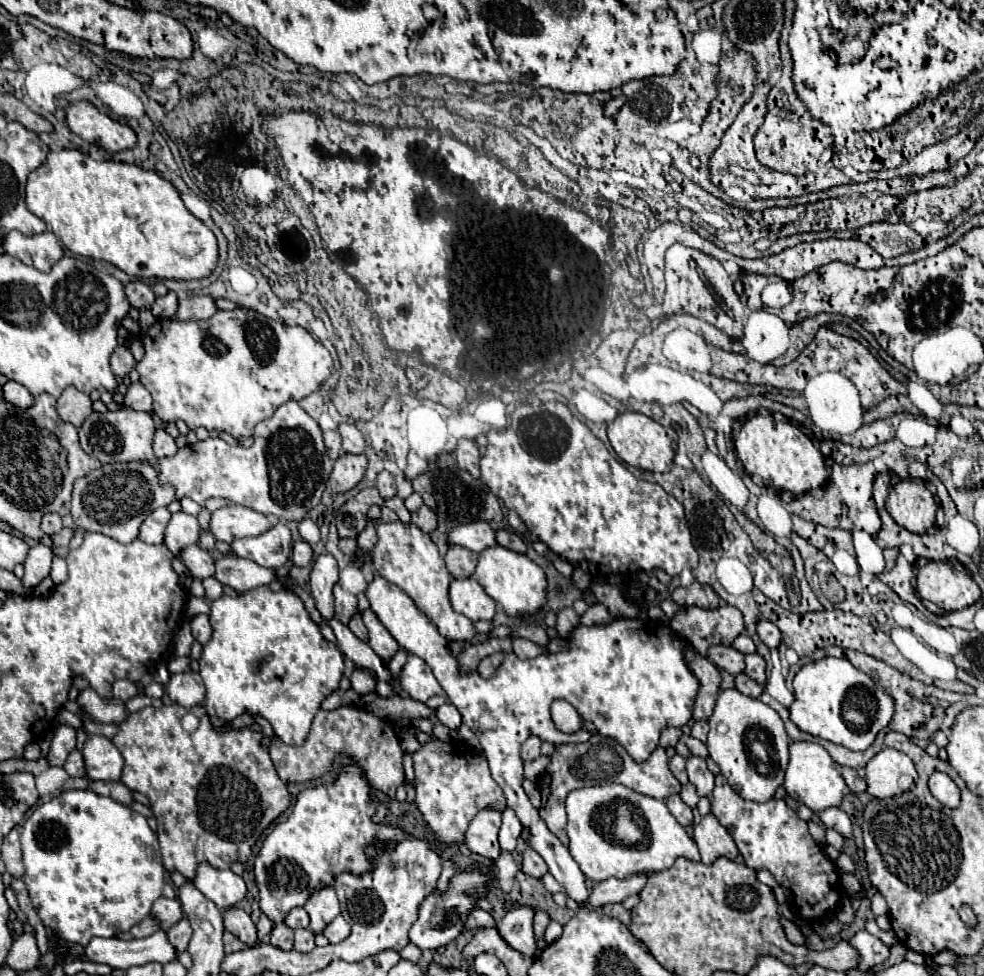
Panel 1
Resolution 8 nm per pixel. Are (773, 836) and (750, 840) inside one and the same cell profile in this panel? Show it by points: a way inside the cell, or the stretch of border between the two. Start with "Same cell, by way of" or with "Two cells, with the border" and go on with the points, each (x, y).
Same cell, by way of (758, 843)

